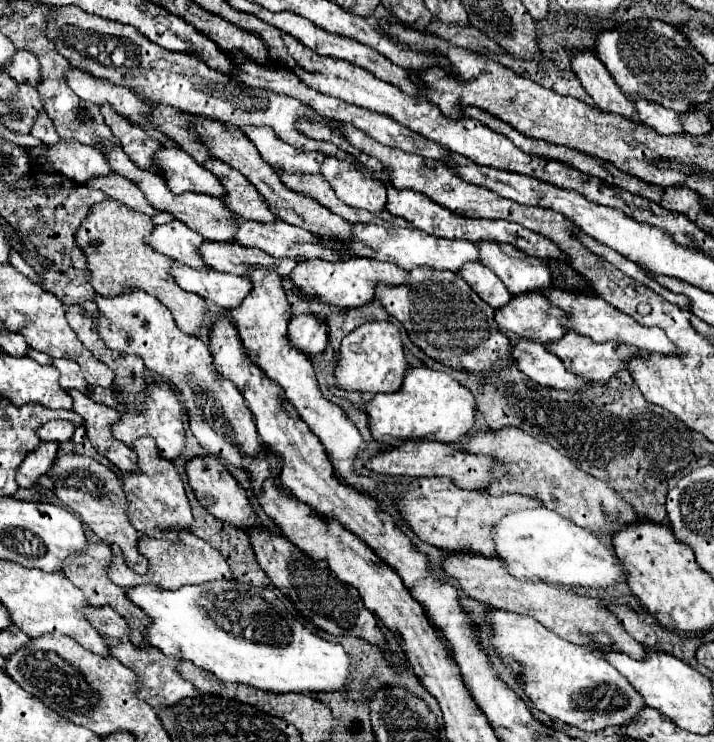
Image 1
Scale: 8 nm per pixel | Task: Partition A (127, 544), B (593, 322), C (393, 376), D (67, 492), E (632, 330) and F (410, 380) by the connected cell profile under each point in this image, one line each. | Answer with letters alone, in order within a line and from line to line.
A D
B E
C
F

